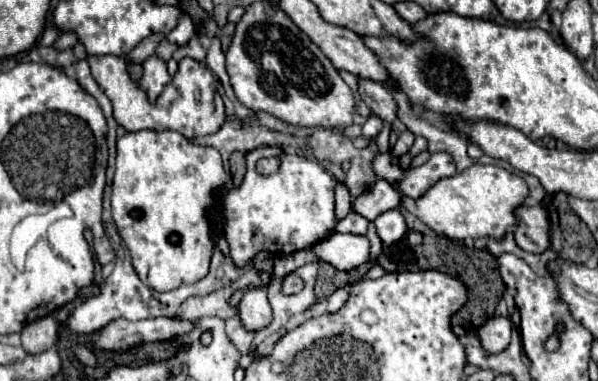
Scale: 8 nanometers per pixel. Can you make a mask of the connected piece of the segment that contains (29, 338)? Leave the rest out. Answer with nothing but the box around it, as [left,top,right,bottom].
[23,315,59,355]

